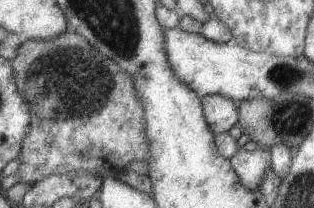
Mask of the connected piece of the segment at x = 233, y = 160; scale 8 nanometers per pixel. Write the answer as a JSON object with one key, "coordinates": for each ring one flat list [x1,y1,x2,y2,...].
{"coordinates":[[257,147,253,151,238,148,228,159,239,181,249,191,258,191,265,172,270,168,271,156,268,148]]}

